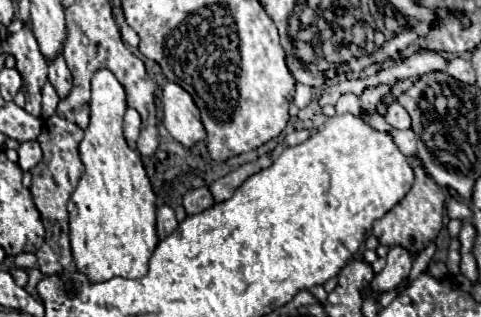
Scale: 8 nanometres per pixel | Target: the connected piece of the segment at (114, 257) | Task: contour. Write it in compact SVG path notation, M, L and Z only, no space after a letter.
M102 68L92 76L92 100L90 100L90 124L84 130L84 140L80 142L80 160L84 164L84 174L68 200L70 212L70 242L76 268L82 270L90 282L104 282L112 276L144 276L148 272L148 260L158 244L156 236L156 196L152 184L142 166L140 154L128 146L124 138L124 112L126 112L126 92L116 76Z

